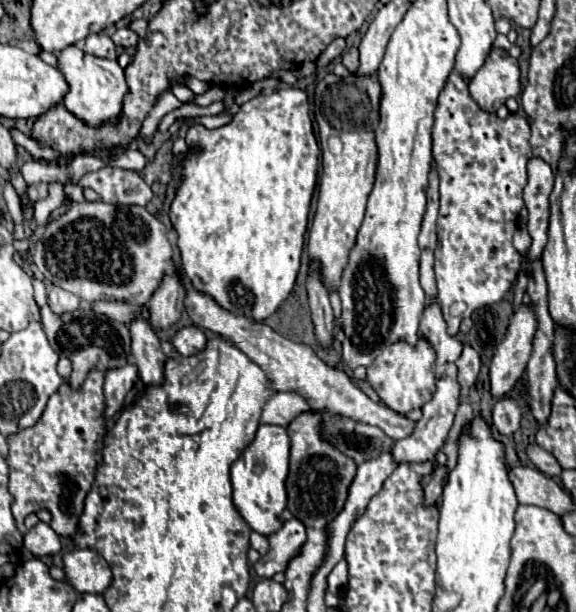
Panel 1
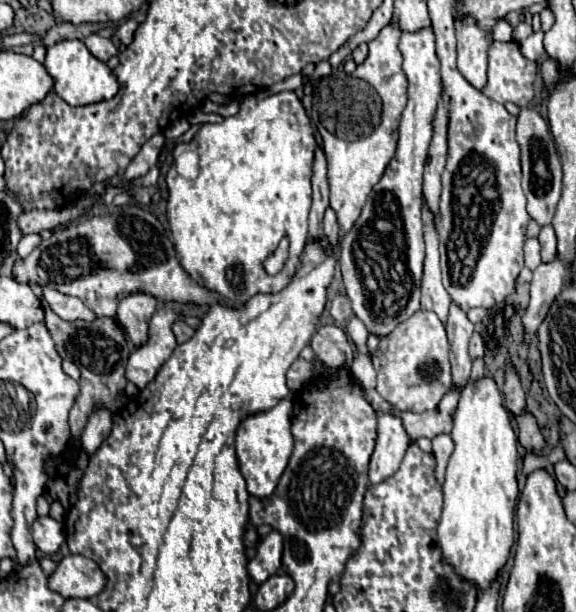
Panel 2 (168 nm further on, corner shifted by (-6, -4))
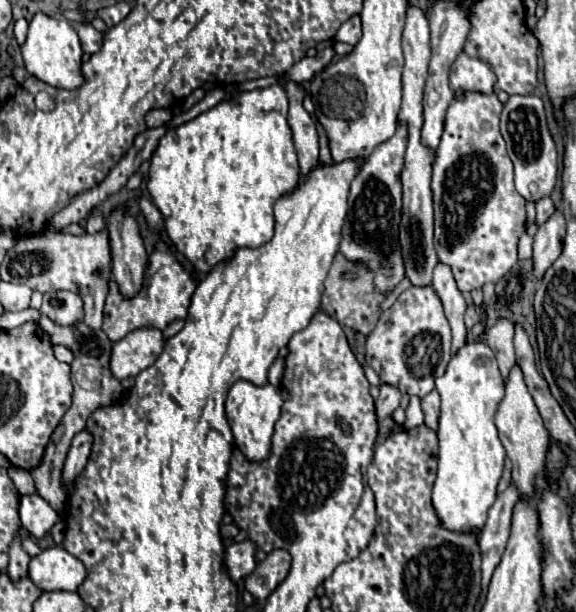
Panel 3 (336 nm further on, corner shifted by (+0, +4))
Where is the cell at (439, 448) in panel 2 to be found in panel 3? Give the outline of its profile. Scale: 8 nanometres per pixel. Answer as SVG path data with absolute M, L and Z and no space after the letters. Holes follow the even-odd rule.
M436 390L428 392L428 396L422 398L422 408L424 408L424 424L430 426L432 430L438 430L438 416L440 416L440 394Z

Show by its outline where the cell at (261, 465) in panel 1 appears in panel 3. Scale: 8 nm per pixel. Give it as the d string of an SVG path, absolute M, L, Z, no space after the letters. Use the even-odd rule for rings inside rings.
M238 380L226 398L226 416L234 434L236 446L244 452L248 460L264 460L270 454L270 438L274 432L274 424L280 418L280 408L282 408L282 396L280 390L272 384L256 386L246 380Z

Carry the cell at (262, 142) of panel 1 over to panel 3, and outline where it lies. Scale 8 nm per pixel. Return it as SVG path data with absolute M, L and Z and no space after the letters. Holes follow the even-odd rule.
M280 84L242 90L238 96L222 100L200 116L170 128L152 154L148 192L164 216L168 238L200 274L210 272L218 262L230 258L236 248L258 248L272 238L274 202L300 180L300 166L286 114L288 98Z

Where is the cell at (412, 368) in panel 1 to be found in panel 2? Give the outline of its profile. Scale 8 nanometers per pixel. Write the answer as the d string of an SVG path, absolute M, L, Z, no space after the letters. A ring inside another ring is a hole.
M416 312L392 334L382 338L372 362L378 372L378 394L402 412L434 410L450 388L446 330L434 312Z

